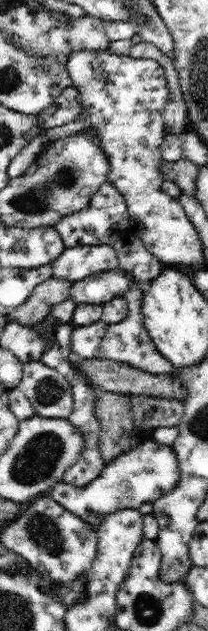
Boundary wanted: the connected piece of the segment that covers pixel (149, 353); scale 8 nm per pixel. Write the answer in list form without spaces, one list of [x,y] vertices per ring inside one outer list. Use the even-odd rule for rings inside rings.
[[[141,281],[131,282],[129,290],[125,292],[123,298],[128,304],[128,313],[126,317],[117,324],[110,324],[107,327],[104,337],[101,339],[100,353],[101,357],[115,362],[125,362],[126,365],[147,374],[172,374],[173,365],[167,361],[161,353],[157,352],[157,347],[153,345],[152,338],[144,328],[142,320],[142,303],[144,298],[145,283]]]

